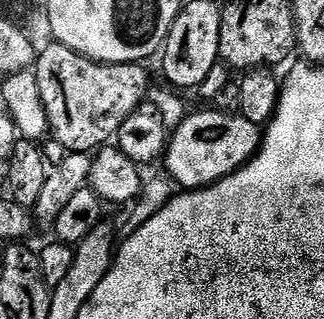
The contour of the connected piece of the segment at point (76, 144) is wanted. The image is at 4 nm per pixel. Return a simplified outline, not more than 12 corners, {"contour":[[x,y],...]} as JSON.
{"contour":[[48,42],[34,65],[51,139],[95,153],[145,103],[143,63]]}

